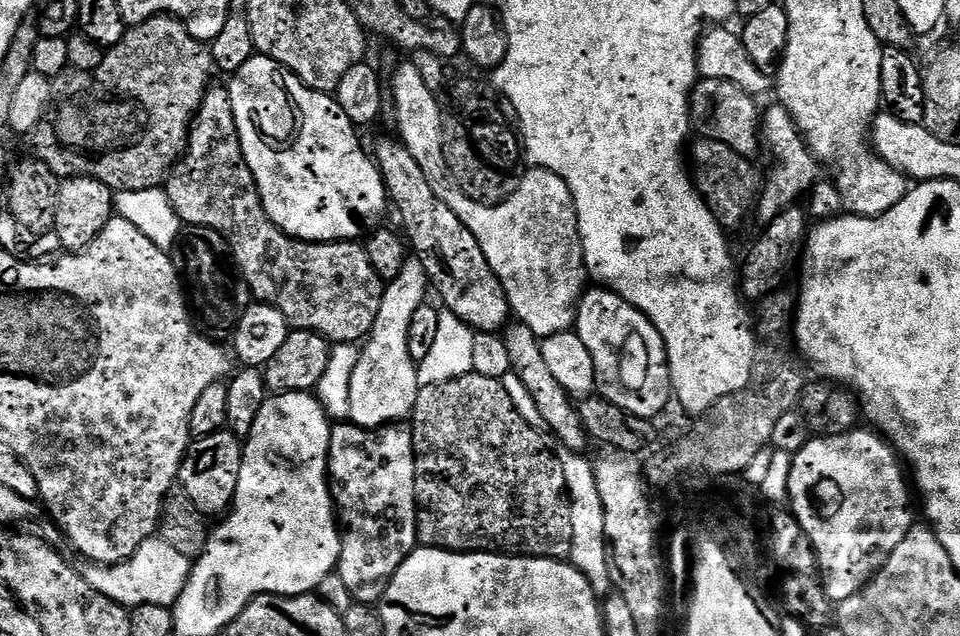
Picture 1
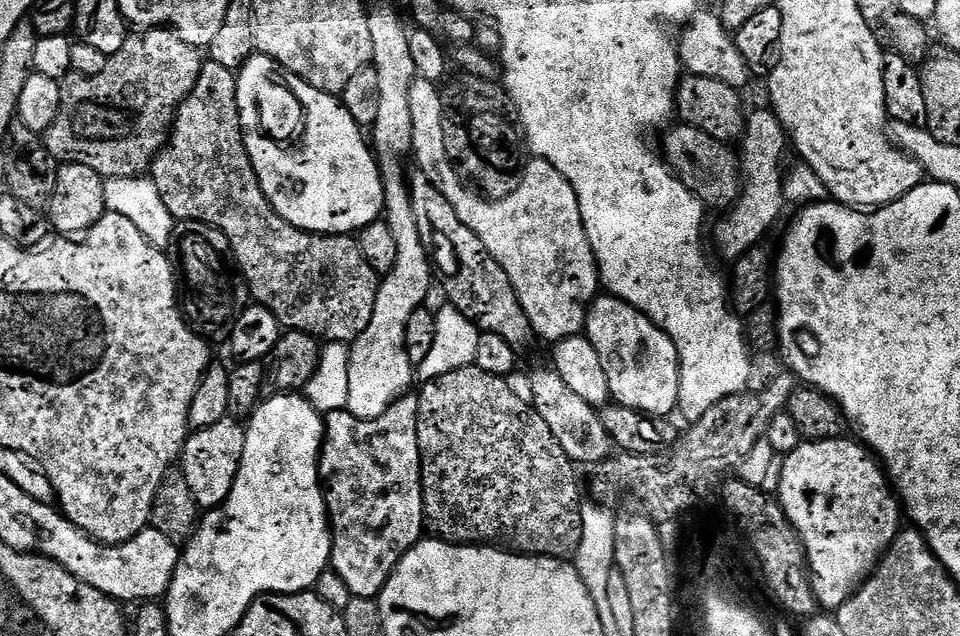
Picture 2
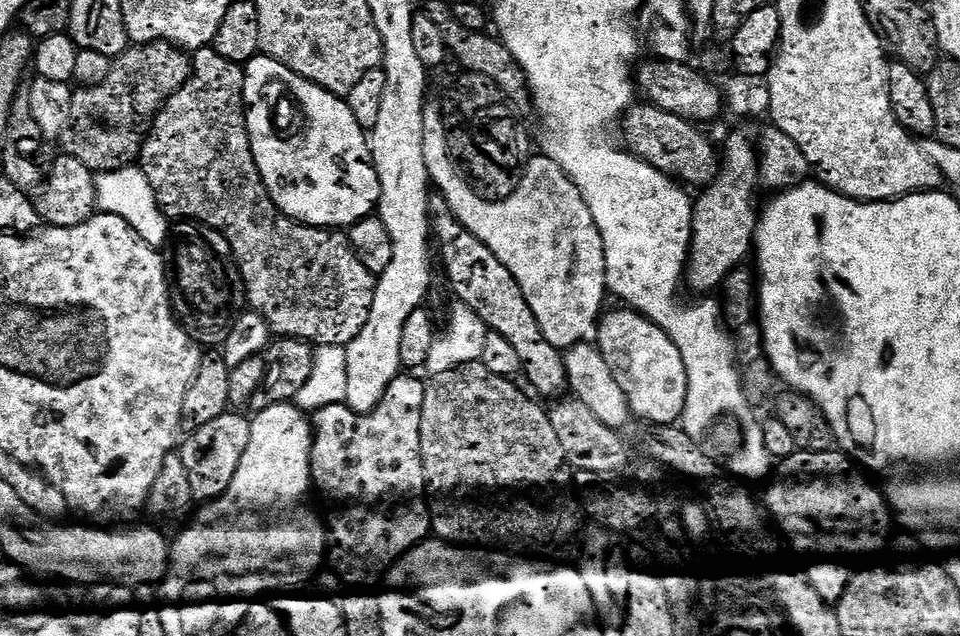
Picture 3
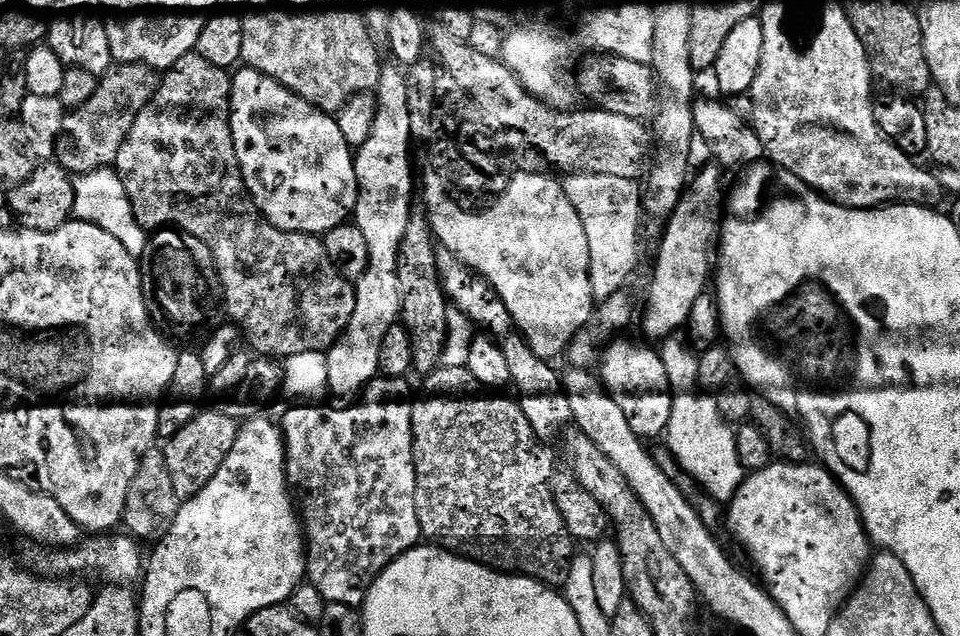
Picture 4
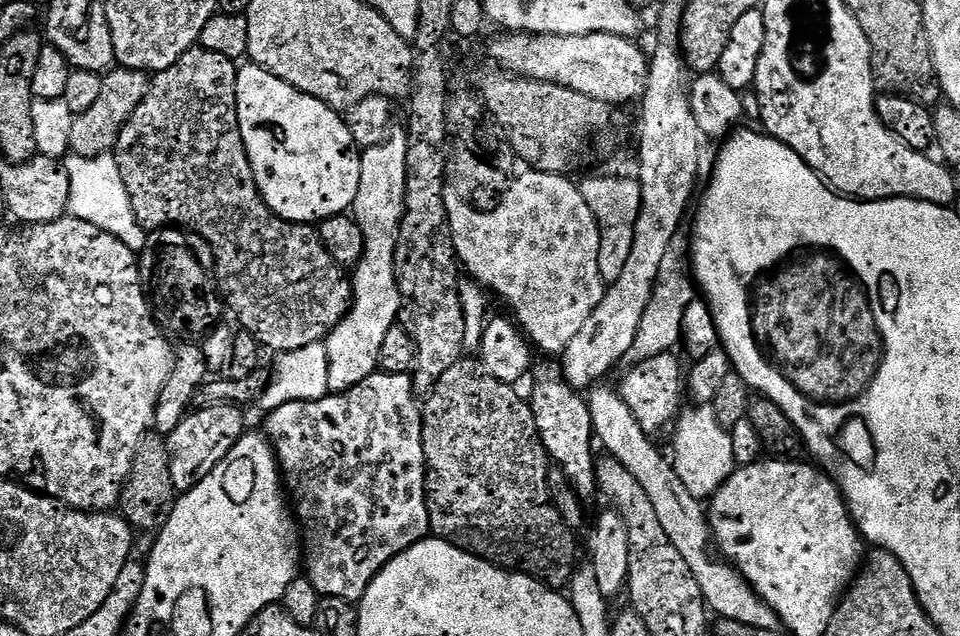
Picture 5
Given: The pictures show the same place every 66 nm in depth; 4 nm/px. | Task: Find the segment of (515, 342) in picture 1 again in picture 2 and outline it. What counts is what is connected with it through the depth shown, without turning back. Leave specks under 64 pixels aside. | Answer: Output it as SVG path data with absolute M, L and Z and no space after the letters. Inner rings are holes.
M554 367L534 369L530 372L528 381L532 387L532 407L538 414L542 414L546 426L550 426L550 434L558 438L558 446L562 446L569 460L577 465L587 466L602 462L608 456L613 455L614 445L606 426L602 426L599 411L592 407L590 402L586 402L581 395L570 390Z

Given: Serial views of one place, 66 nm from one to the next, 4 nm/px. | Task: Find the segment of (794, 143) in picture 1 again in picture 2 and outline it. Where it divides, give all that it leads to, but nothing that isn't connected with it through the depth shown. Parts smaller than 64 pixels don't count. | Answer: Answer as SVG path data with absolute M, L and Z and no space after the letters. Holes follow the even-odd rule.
M771 107L756 108L753 112L751 109L747 113L744 134L738 141L740 170L744 175L740 199L727 213L728 220L720 220L716 224L716 240L720 243L721 250L729 256L729 261L734 262L742 254L757 247L763 241L760 239L775 226L780 211L786 208L784 155L788 148L790 152L788 134Z

